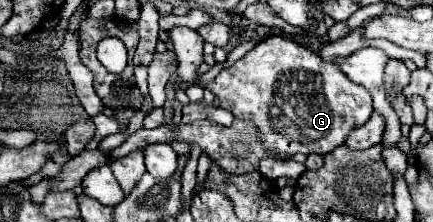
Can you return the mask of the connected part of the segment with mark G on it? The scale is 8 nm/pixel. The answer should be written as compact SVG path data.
M268 36L268 38L264 38L264 40L262 40L260 44L256 44L250 52L246 52L244 58L236 60L232 66L224 68L224 70L222 70L212 82L206 84L206 88L208 88L208 90L220 100L220 106L222 106L224 110L228 110L228 112L234 114L234 118L240 118L240 120L252 122L252 124L258 128L258 132L260 132L260 134L258 134L258 140L262 142L264 150L270 152L270 154L274 154L276 158L292 156L292 154L296 154L296 152L302 152L302 154L306 154L306 156L308 156L308 154L320 154L320 156L326 156L330 150L334 150L336 146L344 144L344 140L346 140L346 136L350 134L350 130L356 128L356 126L362 126L362 124L372 116L372 112L374 112L374 110L372 110L372 96L368 94L366 88L362 88L362 86L354 84L352 80L348 80L348 76L346 76L336 64L322 60L322 58L320 58L316 52L312 52L310 48L298 44L298 42L290 40L290 38L282 38L282 36Z

